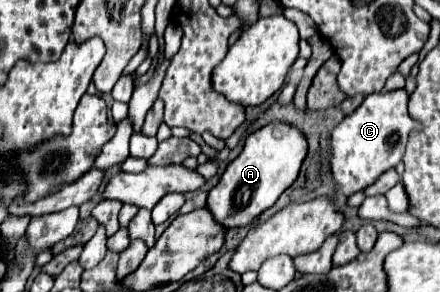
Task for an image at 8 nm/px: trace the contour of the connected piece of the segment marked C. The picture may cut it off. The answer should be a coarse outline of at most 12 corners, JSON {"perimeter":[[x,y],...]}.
{"perimeter":[[380,91],[332,131],[336,193],[396,167],[418,121]]}

